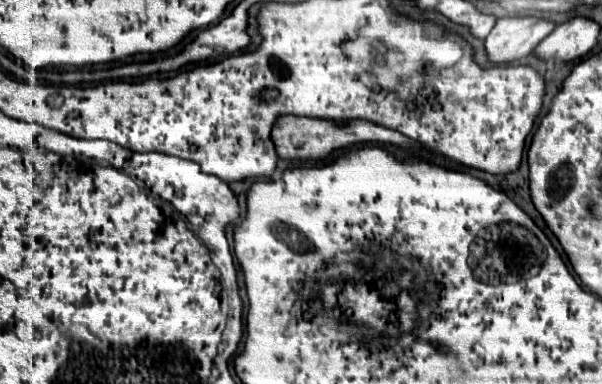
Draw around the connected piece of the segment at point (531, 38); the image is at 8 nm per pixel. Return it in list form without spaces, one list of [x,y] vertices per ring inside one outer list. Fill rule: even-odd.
[[[500,18],[484,40],[488,60],[494,64],[520,60],[528,56],[552,30],[554,24],[548,20]]]

